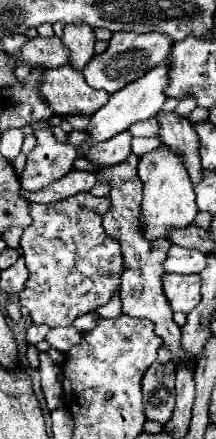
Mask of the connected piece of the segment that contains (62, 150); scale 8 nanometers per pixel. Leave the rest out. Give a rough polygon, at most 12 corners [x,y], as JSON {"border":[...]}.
{"border":[[49,128],[33,130],[21,186],[37,192],[65,176],[77,148],[55,140]]}

